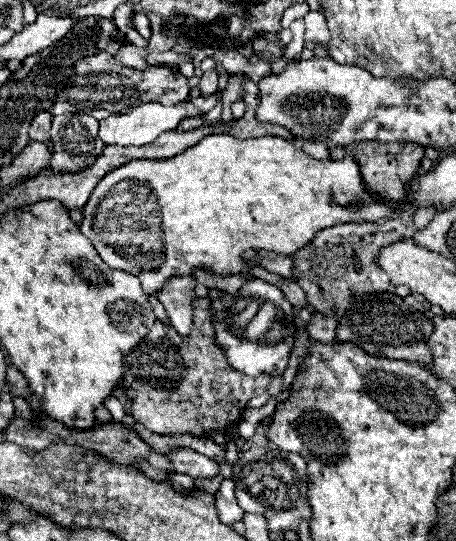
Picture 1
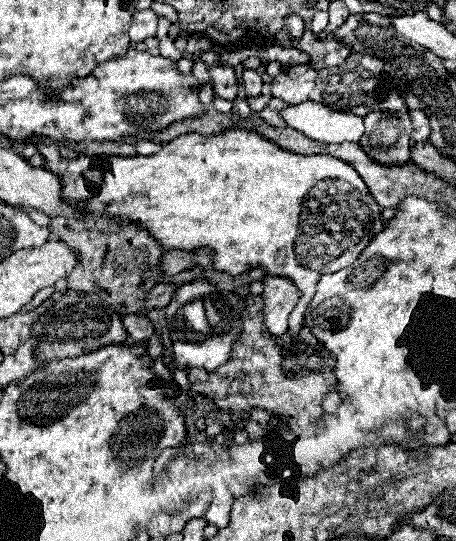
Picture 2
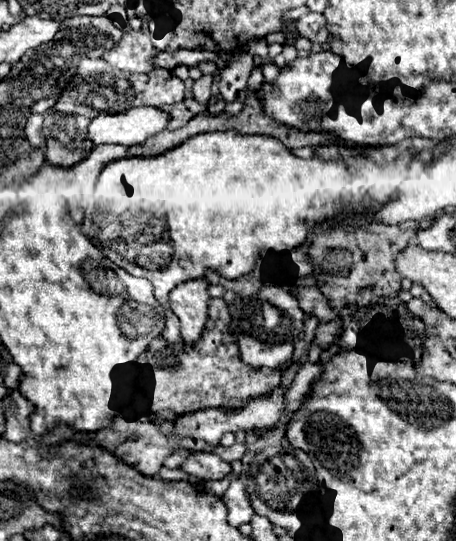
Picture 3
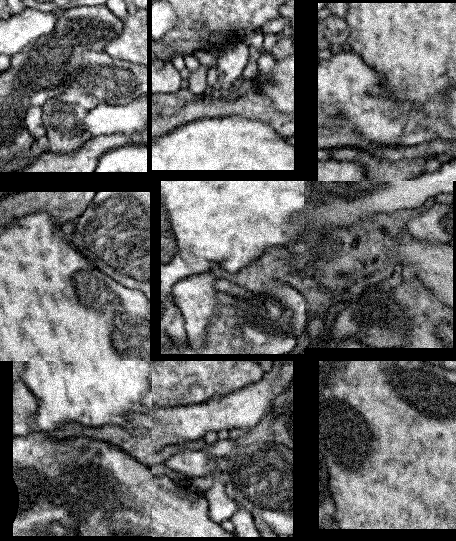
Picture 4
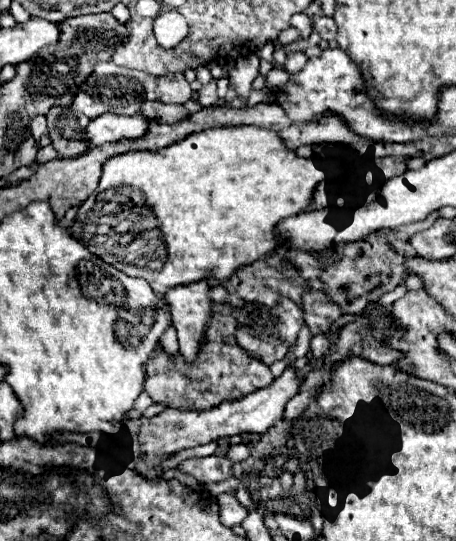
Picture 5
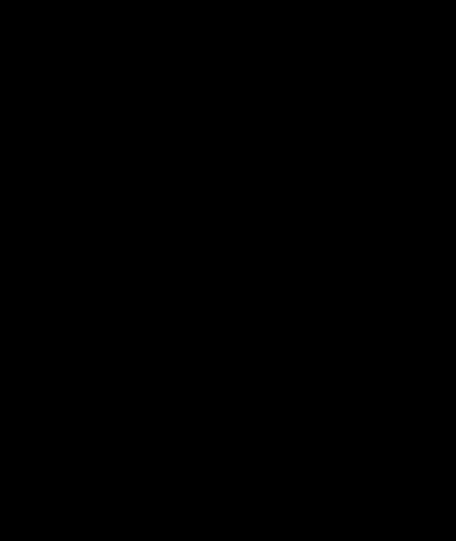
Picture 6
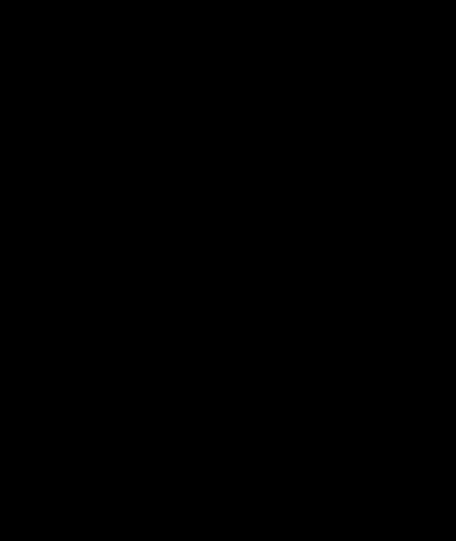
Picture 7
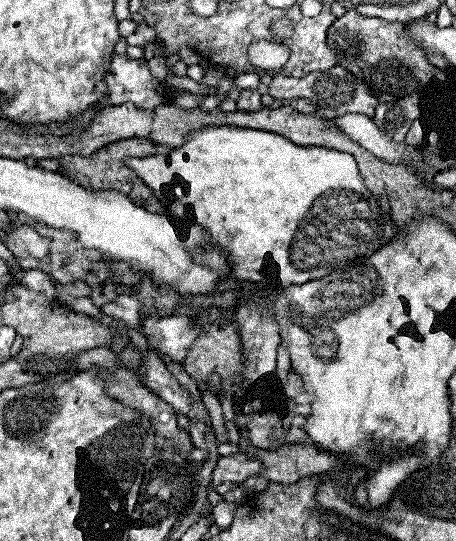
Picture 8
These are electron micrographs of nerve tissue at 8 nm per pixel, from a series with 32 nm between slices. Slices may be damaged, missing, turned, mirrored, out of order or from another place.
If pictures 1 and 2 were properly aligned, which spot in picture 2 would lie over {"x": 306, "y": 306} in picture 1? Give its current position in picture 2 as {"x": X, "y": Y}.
{"x": 155, "y": 303}

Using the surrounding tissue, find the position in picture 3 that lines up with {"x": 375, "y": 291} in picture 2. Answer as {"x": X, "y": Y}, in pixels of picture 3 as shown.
{"x": 92, "y": 294}

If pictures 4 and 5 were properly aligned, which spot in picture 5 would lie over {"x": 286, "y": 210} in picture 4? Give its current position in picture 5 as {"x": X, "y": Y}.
{"x": 277, "y": 217}

